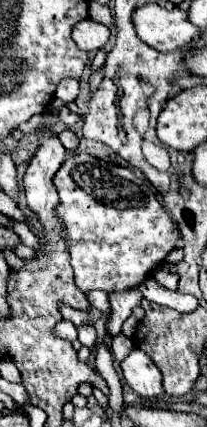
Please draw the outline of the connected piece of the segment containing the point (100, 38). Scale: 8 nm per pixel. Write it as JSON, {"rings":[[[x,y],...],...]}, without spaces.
{"rings":[[[82,19],[72,29],[72,39],[82,51],[98,51],[106,47],[110,39],[110,27],[94,21],[94,19]]]}

